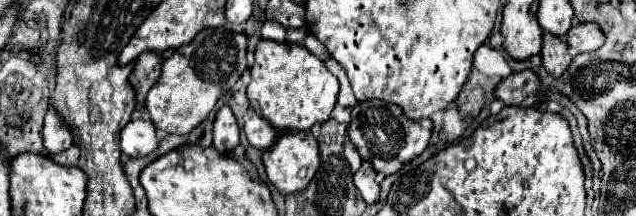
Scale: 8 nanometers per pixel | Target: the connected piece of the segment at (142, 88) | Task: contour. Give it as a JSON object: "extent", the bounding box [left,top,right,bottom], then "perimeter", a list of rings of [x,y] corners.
{"extent":[130,51,164,107],"perimeter":[[[146,51],[138,57],[134,73],[130,75],[130,83],[136,89],[136,99],[138,99],[140,107],[144,107],[144,99],[146,99],[148,91],[160,79],[162,63],[164,63],[164,59],[162,59],[162,53],[158,53],[158,51]]]}

